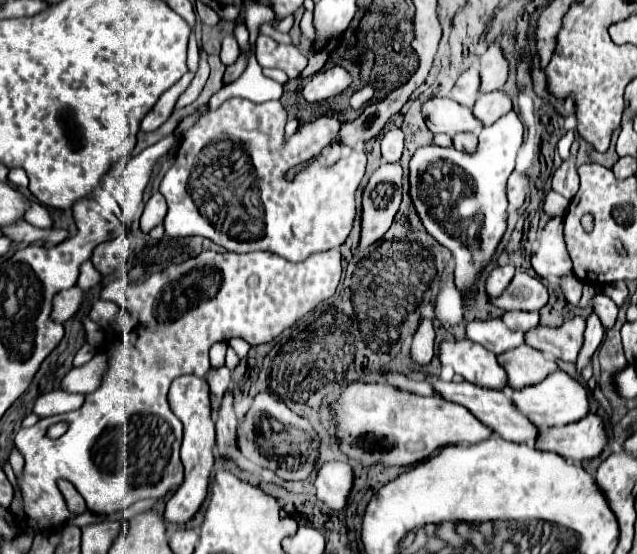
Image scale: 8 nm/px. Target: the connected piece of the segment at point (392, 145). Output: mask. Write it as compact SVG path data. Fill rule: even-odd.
M392 128L382 136L380 152L384 162L398 162L404 150L404 134L400 128Z

